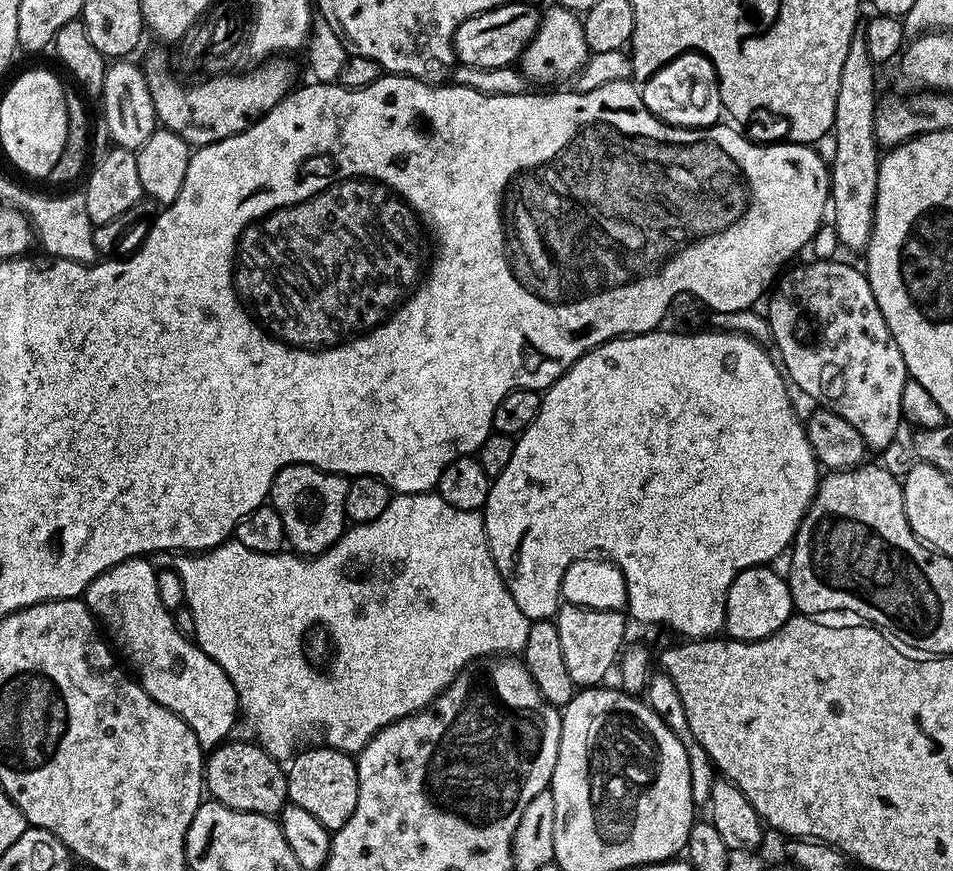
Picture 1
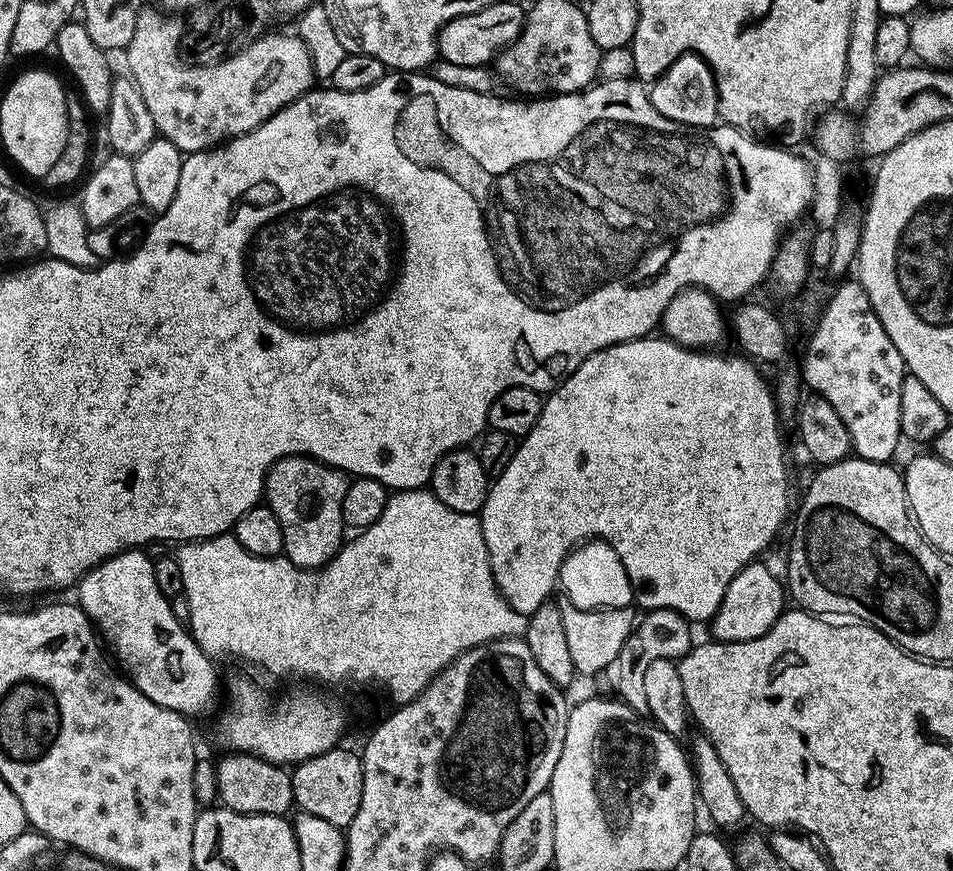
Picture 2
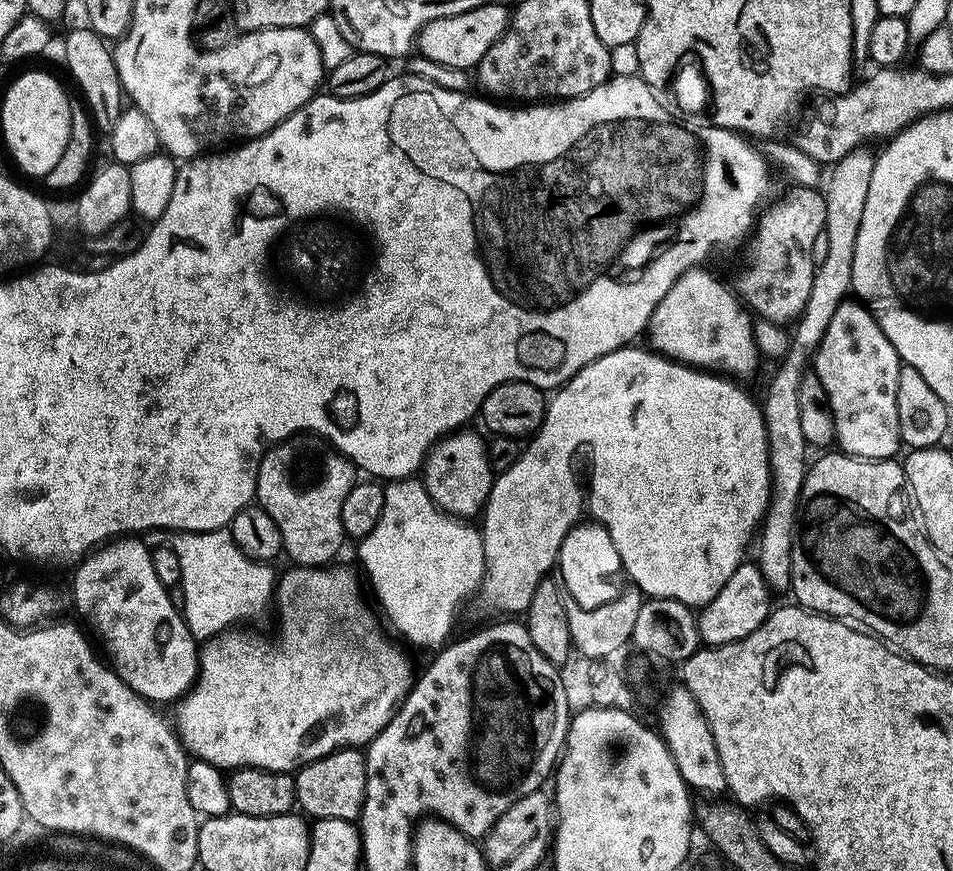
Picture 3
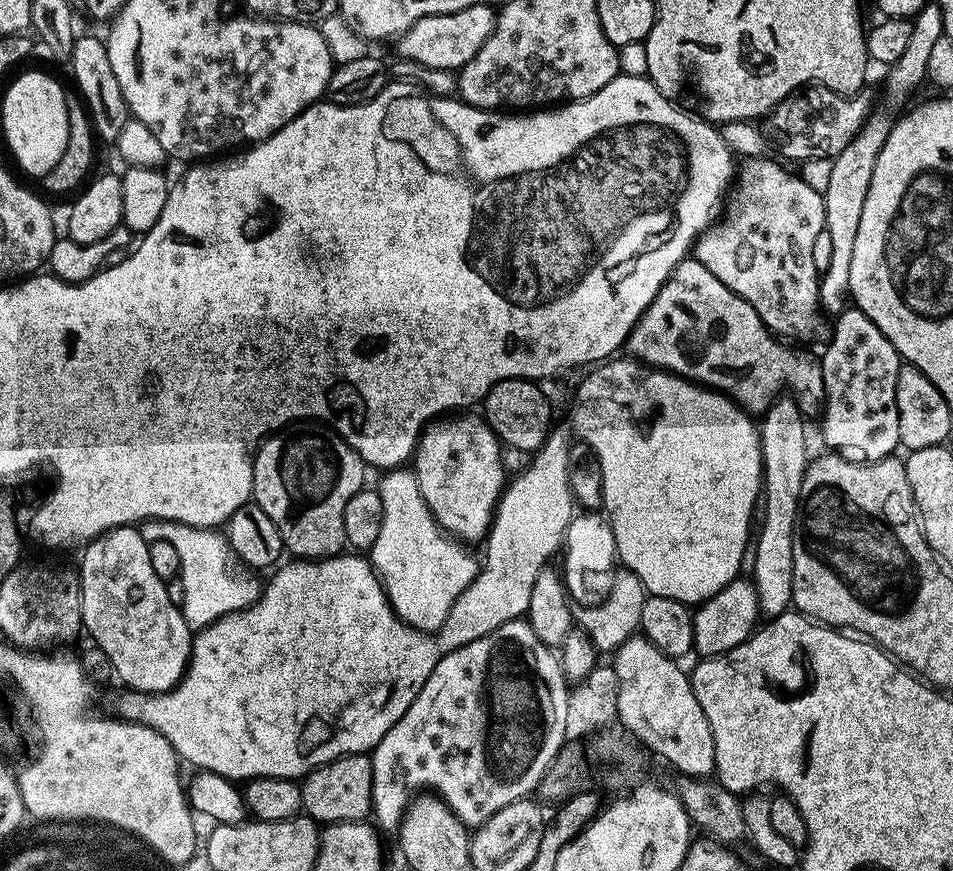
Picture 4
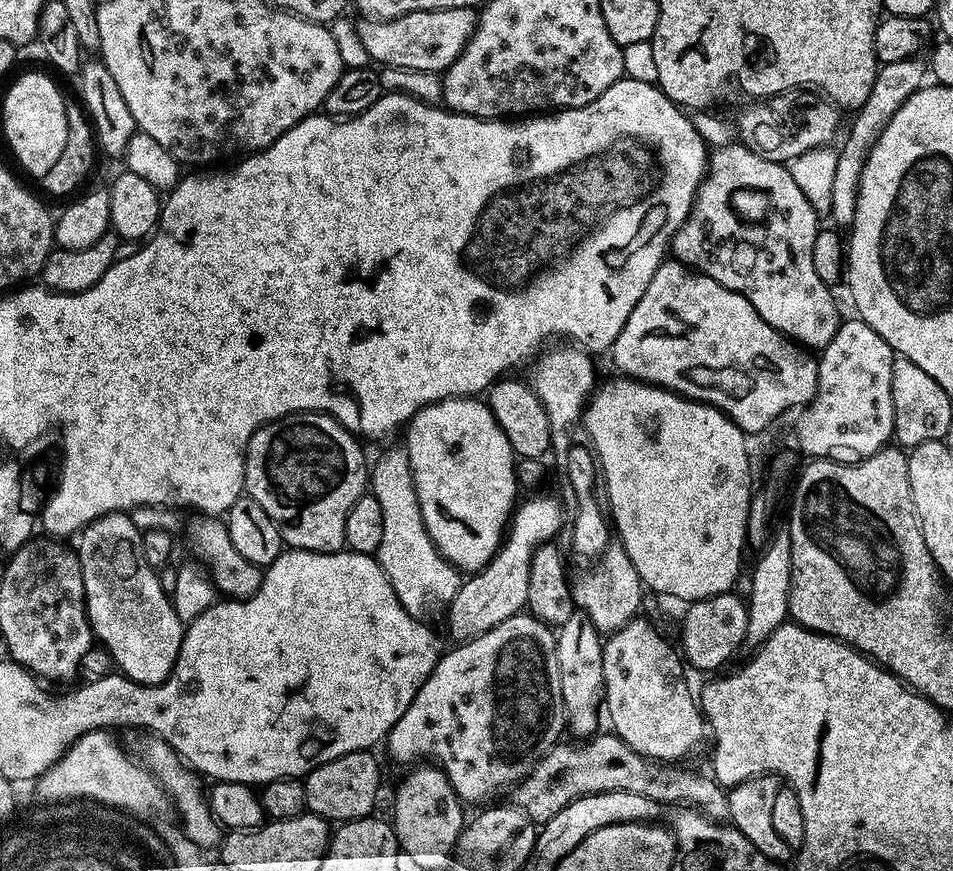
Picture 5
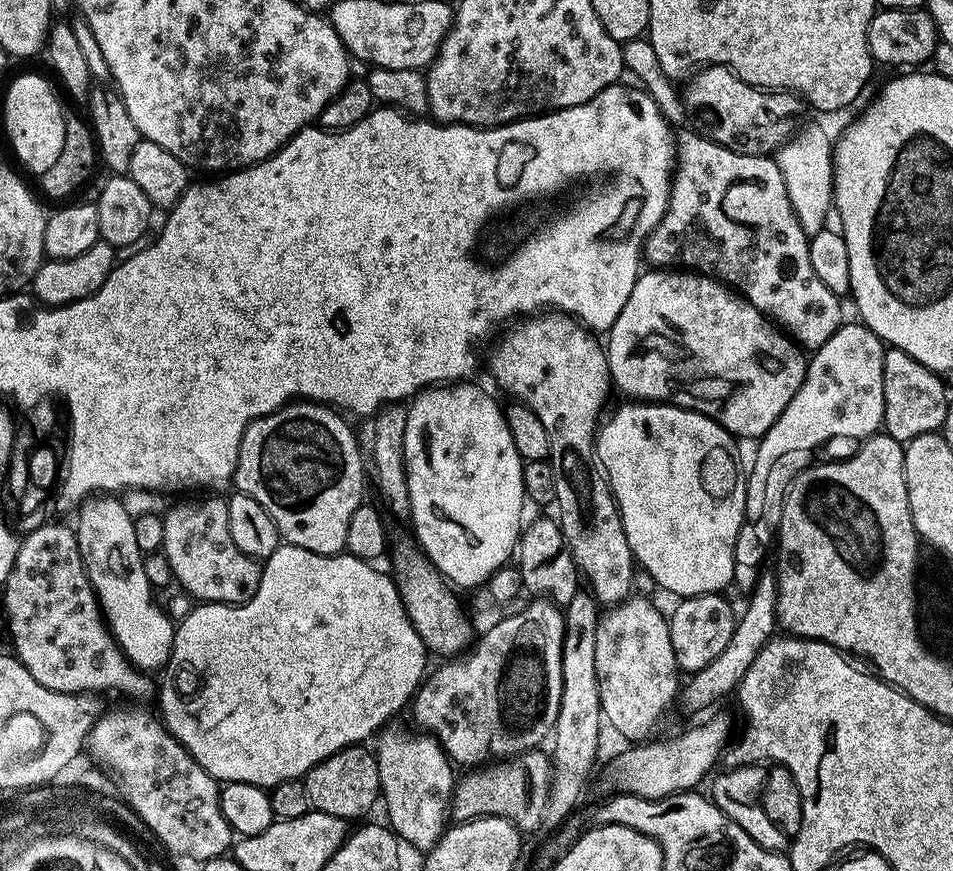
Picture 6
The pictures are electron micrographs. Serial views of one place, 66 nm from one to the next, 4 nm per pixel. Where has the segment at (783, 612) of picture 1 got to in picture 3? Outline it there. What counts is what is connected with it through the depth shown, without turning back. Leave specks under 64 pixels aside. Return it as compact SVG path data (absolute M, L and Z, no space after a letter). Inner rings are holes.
M756 562L740 564L738 570L734 570L734 574L730 574L730 582L726 582L726 586L722 586L722 590L718 590L718 594L709 604L705 604L703 608L699 609L701 641L705 645L717 648L723 644L738 642L742 638L754 634L754 630L758 630L758 626L762 626L766 622L768 613L772 611L774 607L772 598L774 598L773 593L764 580L758 564Z

